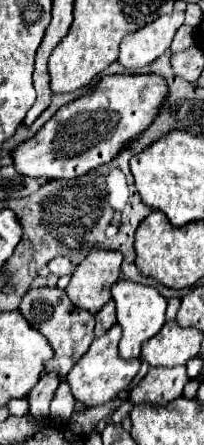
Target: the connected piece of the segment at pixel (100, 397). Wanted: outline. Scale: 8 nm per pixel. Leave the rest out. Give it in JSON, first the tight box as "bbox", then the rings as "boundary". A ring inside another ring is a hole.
{"bbox":[65,324,139,406],"boundary":[[[115,324],[107,334],[103,334],[101,338],[95,338],[93,344],[89,346],[89,350],[85,352],[85,356],[69,370],[69,374],[65,376],[65,382],[71,388],[71,394],[75,396],[75,400],[83,402],[85,406],[99,406],[105,402],[111,402],[123,388],[127,388],[127,384],[135,378],[135,374],[139,372],[139,360],[123,360],[117,354],[117,344],[121,338],[121,328]]]}

